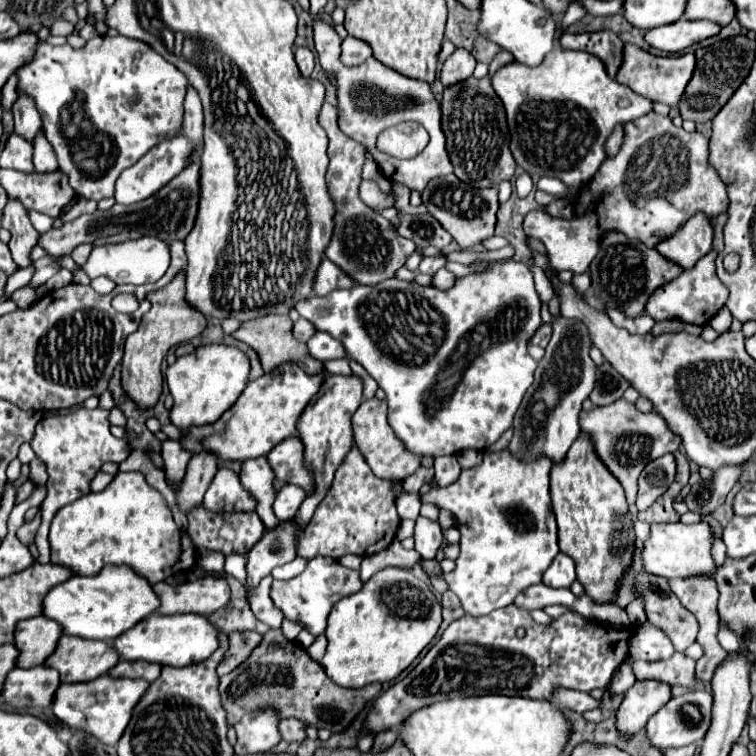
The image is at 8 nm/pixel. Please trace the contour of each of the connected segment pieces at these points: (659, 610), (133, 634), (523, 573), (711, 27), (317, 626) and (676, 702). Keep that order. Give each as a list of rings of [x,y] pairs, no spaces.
[[[653,581],[645,591],[645,615],[653,625],[669,635],[675,651],[683,653],[691,643],[695,643],[699,631],[697,619],[679,603],[665,581]]]
[[[187,613],[187,615],[149,615],[147,619],[139,621],[131,631],[119,635],[113,641],[121,659],[127,661],[149,661],[159,665],[171,667],[187,667],[191,663],[199,663],[213,655],[219,647],[219,629],[209,623],[207,617]]]
[[[505,449],[501,453],[485,453],[483,463],[475,469],[461,471],[461,477],[453,485],[421,493],[421,503],[443,507],[457,519],[457,529],[463,535],[461,555],[455,561],[457,567],[449,575],[445,575],[445,581],[449,585],[449,591],[459,597],[461,607],[467,615],[481,617],[489,615],[495,609],[511,605],[517,593],[521,593],[529,585],[541,583],[543,571],[559,553],[557,525],[549,497],[549,471],[549,459],[541,457],[533,463],[521,463]]]
[[[679,19],[675,23],[651,29],[647,33],[647,43],[655,49],[661,49],[667,53],[677,53],[689,45],[695,45],[707,37],[717,35],[719,31],[721,31],[721,25],[717,25],[713,21]]]
[[[319,557],[319,559],[311,559],[309,565],[305,567],[305,571],[303,571],[301,575],[297,575],[297,577],[293,577],[293,579],[289,579],[289,581],[273,581],[271,599],[273,599],[273,603],[283,611],[283,615],[285,615],[289,621],[297,621],[297,623],[301,623],[311,635],[319,635],[319,633],[323,633],[325,627],[327,627],[327,615],[329,615],[331,607],[333,607],[339,599],[343,599],[343,597],[347,597],[347,595],[359,591],[361,585],[363,585],[363,581],[361,581],[361,577],[359,577],[359,571],[347,569],[347,567],[343,567],[343,565],[341,565],[339,561],[335,561],[335,559],[323,559],[323,557]]]
[[[689,691],[681,697],[673,697],[663,709],[659,709],[647,721],[647,737],[651,739],[651,743],[657,749],[699,743],[699,741],[703,741],[703,737],[711,725],[711,705],[713,705],[713,697],[707,691]]]

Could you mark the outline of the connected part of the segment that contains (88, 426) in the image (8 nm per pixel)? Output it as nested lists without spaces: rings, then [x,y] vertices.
[[[79,409],[65,417],[45,417],[39,421],[39,427],[35,429],[35,437],[31,439],[31,447],[37,453],[37,457],[47,465],[47,497],[41,503],[41,527],[35,537],[35,545],[39,549],[39,563],[49,561],[49,523],[55,517],[55,513],[75,499],[87,495],[91,489],[91,479],[99,471],[103,463],[114,462],[120,464],[131,453],[131,447],[125,439],[115,439],[109,433],[109,411],[105,409]]]

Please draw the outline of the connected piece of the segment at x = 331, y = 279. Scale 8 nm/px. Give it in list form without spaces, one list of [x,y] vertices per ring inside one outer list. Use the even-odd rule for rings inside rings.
[[[323,259],[323,263],[319,265],[319,275],[315,275],[315,295],[327,295],[333,289],[343,289],[343,287],[353,287],[355,283],[339,269],[335,267],[335,263],[331,263],[329,259]]]

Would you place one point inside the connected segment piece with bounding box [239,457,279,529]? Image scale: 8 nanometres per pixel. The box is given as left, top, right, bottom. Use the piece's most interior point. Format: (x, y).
(257, 477)

